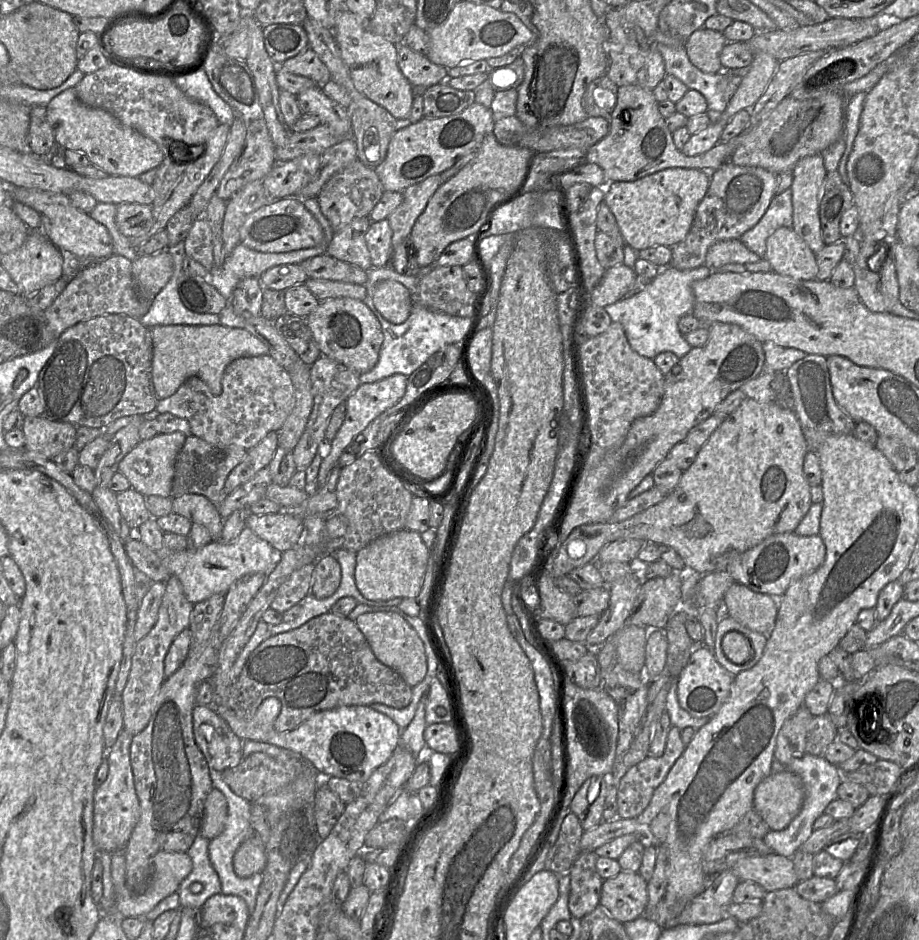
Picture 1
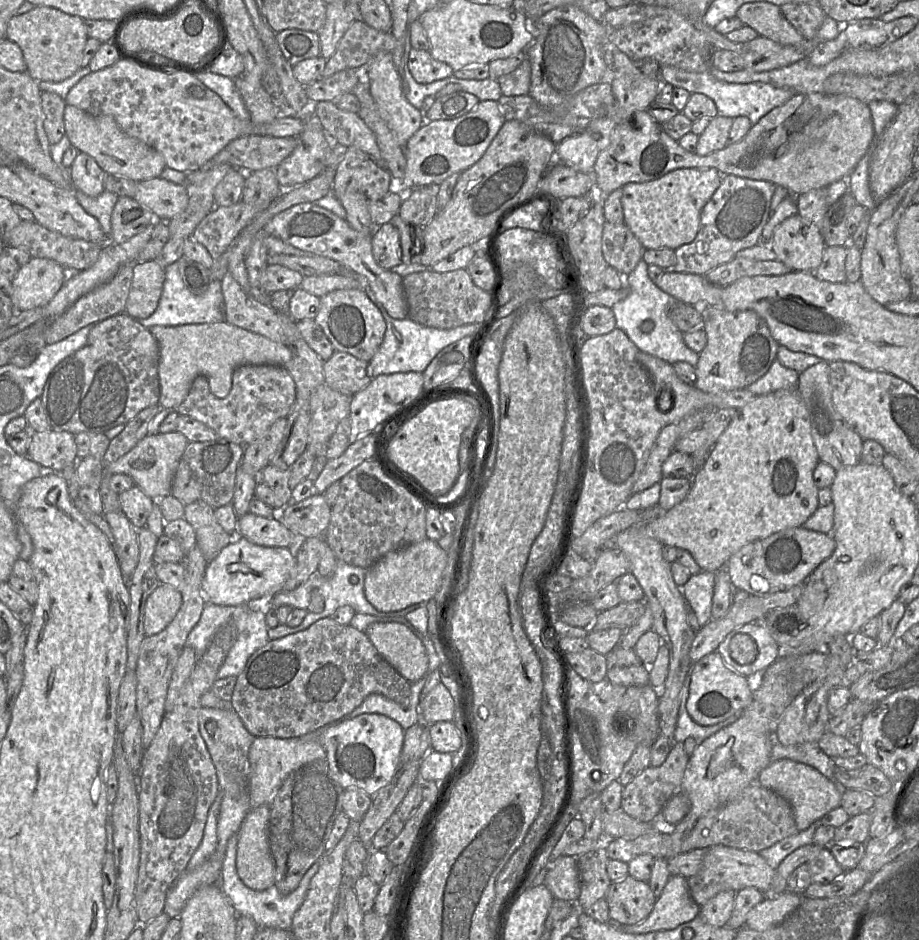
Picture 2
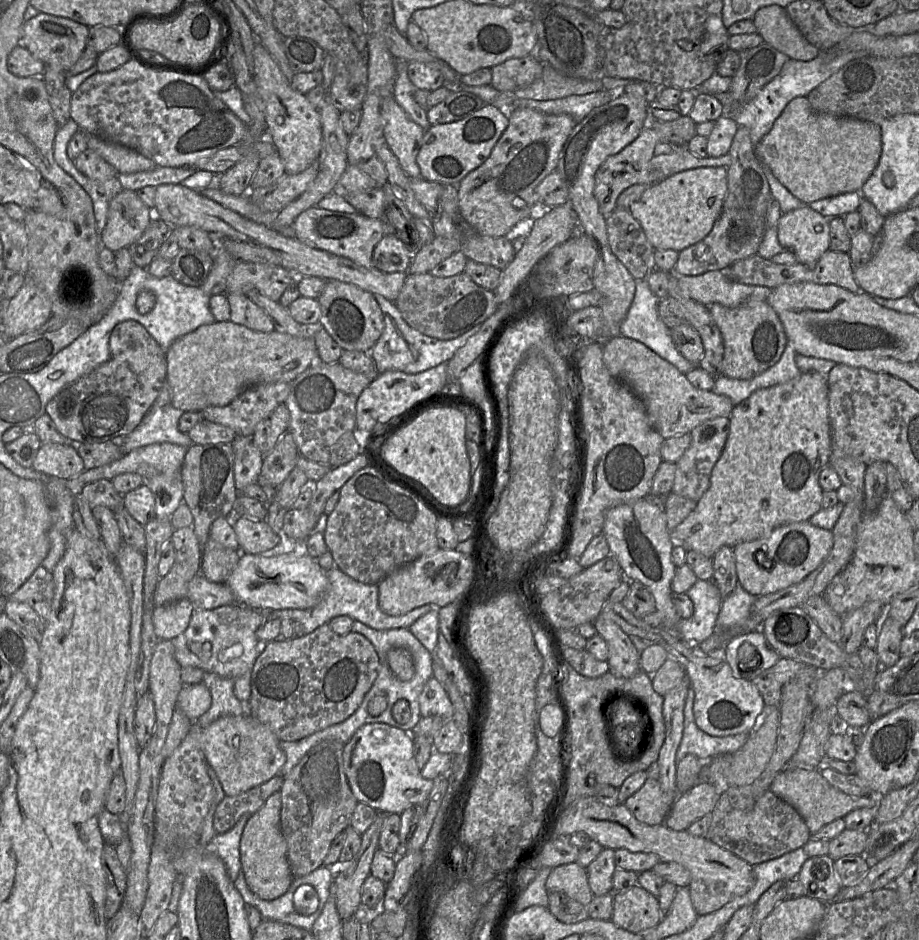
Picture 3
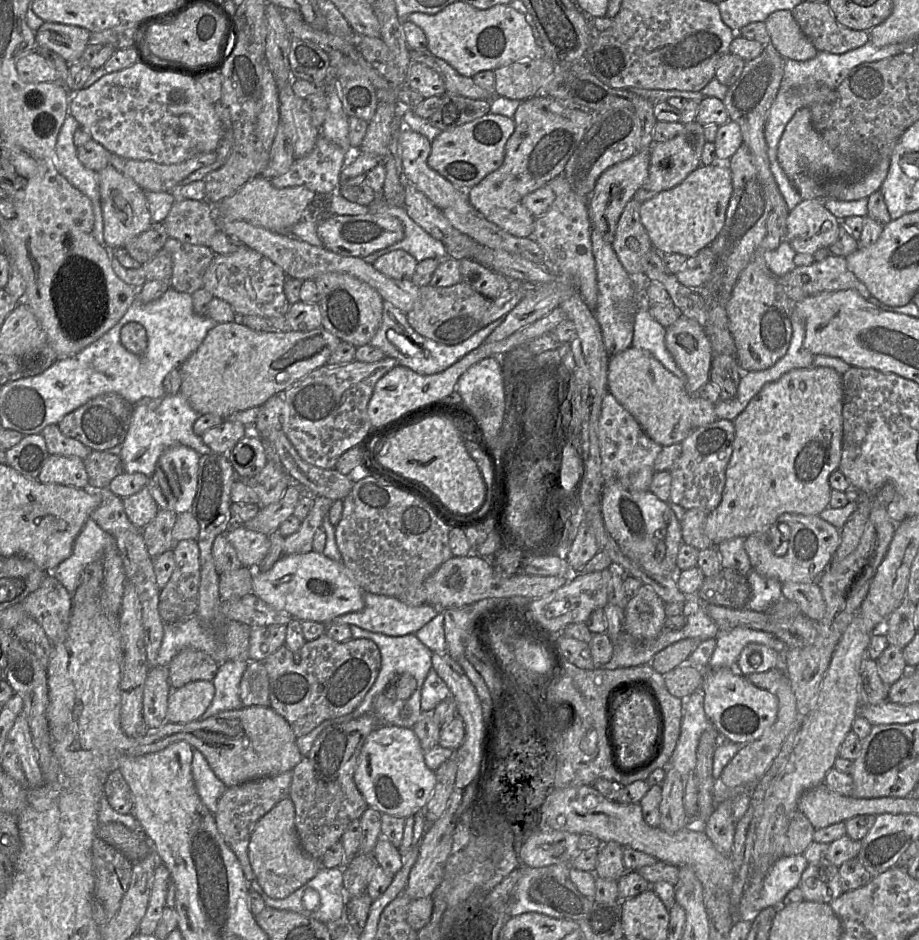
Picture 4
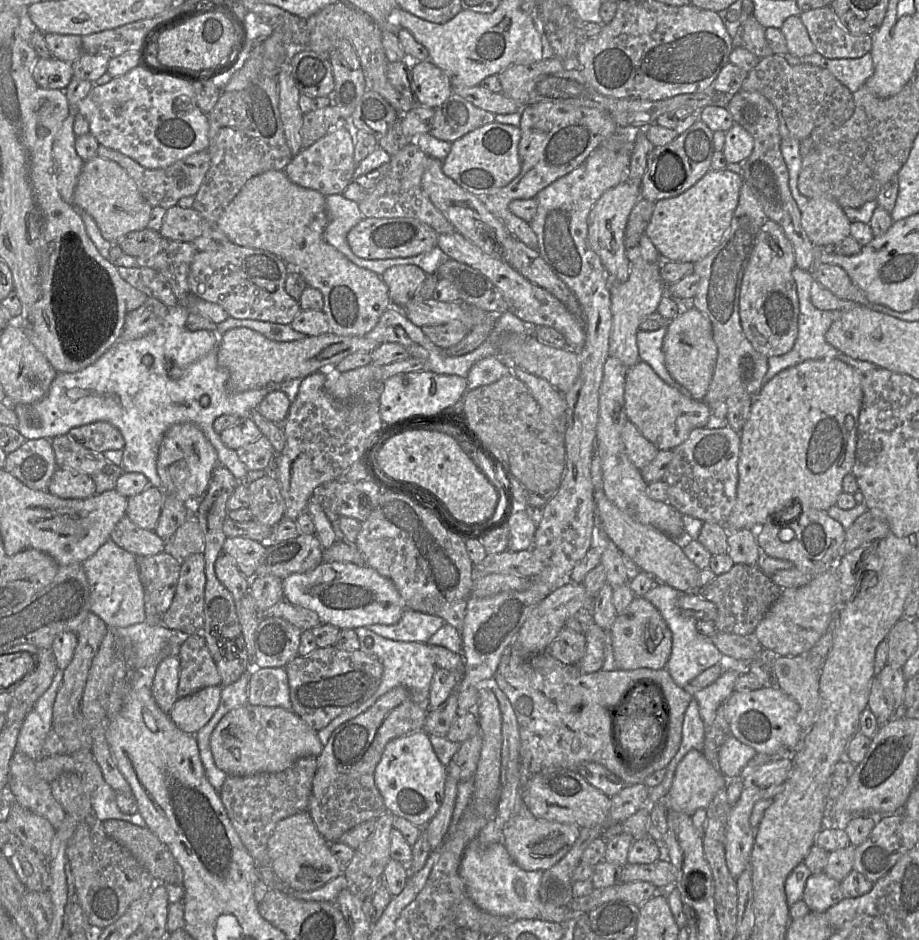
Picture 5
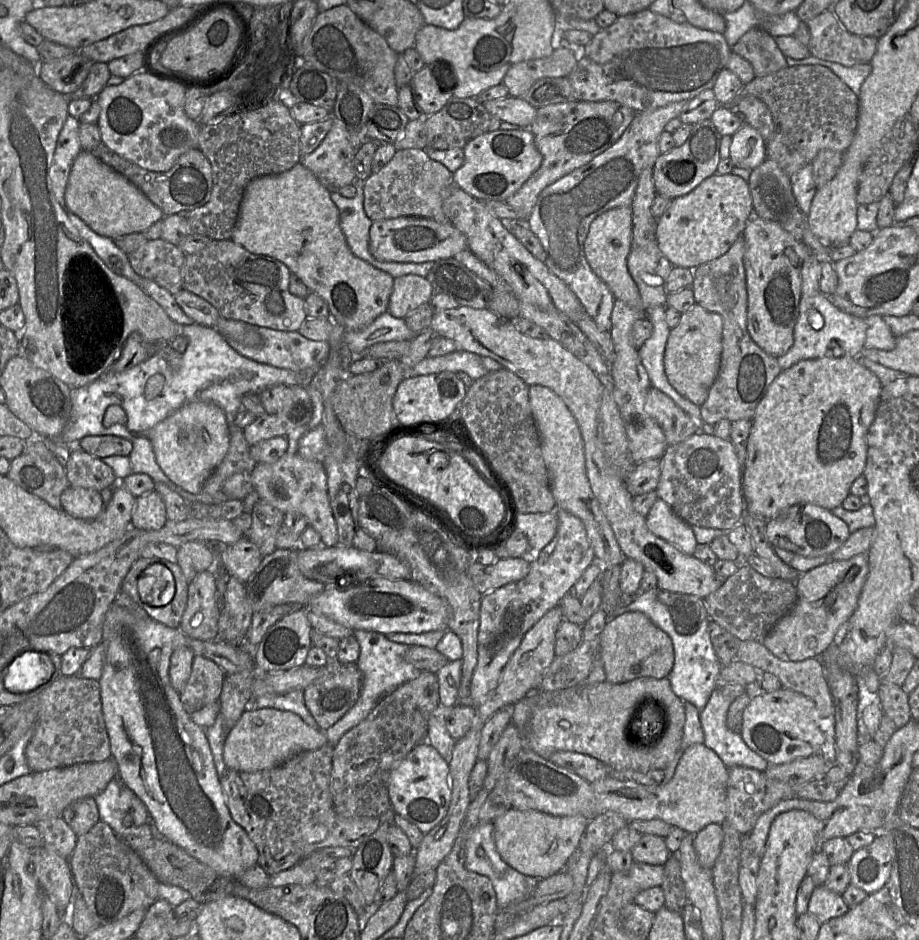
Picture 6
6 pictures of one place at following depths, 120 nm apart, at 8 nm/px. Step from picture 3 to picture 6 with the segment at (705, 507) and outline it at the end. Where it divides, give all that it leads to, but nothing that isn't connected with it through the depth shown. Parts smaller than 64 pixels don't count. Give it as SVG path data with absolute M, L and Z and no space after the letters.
M823 356L815 359L800 360L788 369L782 370L769 385L765 395L757 404L755 414L751 420L751 429L747 439L747 455L742 469L742 494L744 499L744 513L752 516L770 519L779 511L798 503L811 503L827 510L832 510L842 504L850 494L853 481L862 475L867 458L866 434L872 424L879 403L883 385L877 376L862 366L856 357Z

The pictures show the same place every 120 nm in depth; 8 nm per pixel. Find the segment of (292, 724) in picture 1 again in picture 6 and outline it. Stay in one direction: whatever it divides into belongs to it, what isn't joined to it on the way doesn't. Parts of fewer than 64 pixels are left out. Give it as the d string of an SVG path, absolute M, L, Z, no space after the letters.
M336 658L326 664L328 676L316 680L303 691L305 704L321 730L334 725L357 702L362 688L362 674L356 663L343 664Z

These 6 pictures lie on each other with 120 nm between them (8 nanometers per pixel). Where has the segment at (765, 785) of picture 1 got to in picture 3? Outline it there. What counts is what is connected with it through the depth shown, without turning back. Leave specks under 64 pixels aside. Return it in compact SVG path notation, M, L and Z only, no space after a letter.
M787 767L771 783L769 790L791 804L804 818L811 834L838 818L859 808L877 808L882 794L870 794L867 797L848 795L831 785L818 769L805 767Z

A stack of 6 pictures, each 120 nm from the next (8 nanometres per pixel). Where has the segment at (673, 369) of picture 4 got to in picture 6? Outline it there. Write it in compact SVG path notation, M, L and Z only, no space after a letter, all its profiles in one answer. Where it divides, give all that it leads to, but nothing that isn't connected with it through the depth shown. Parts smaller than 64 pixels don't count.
M667 306L649 308L646 316L653 325L653 332L638 349L639 358L646 369L651 385L670 397L699 427L703 425L700 407L680 395L668 382L664 371L664 351L669 337L670 328L666 323L665 309Z

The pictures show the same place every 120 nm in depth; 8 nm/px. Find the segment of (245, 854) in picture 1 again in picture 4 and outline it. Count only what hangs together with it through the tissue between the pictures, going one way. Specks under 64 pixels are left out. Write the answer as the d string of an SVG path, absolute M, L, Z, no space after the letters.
M289 797L278 802L256 823L249 837L248 856L257 884L274 899L288 897L324 867L321 860L302 850L295 827L295 807Z

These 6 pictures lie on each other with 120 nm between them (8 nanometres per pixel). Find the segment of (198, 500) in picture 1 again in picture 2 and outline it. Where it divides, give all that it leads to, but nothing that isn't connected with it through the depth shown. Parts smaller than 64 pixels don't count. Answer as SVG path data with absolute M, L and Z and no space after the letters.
M202 501L185 505L183 518L194 529L197 545L207 563L215 559L234 538L218 524L214 509Z

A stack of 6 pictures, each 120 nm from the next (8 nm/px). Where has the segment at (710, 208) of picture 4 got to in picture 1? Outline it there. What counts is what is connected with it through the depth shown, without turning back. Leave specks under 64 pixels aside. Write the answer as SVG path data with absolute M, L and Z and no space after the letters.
M667 168L635 181L609 182L604 202L614 214L627 246L636 251L654 246L672 248L686 238L710 182L707 171Z

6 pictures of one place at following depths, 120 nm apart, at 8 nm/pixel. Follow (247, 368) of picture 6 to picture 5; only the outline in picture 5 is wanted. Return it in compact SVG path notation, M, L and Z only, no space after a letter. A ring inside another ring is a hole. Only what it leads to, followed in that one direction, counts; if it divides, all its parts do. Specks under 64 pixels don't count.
M181 303L177 304L176 306L169 307L168 313L161 324L156 330L147 335L130 341L117 341L108 351L106 351L94 364L90 365L89 367L72 373L58 373L53 380L48 393L39 401L32 403L32 404L15 404L12 405L14 412L18 418L18 424L16 429L25 437L25 439L39 439L39 438L47 438L52 440L56 436L67 435L67 433L74 427L83 426L86 424L91 424L94 422L108 422L119 429L122 433L123 438L125 440L125 446L123 449L123 460L122 460L122 469L124 472L139 472L143 473L149 480L150 485L155 486L157 488L162 488L162 482L157 472L157 459L159 454L159 449L165 436L166 432L175 424L179 423L192 423L198 426L206 438L210 441L217 452L218 462L219 464L225 466L230 470L230 472L234 475L237 480L245 479L247 475L247 467L240 461L237 450L233 450L228 448L221 440L220 433L217 433L214 428L213 424L216 418L222 415L237 415L240 418L248 418L251 417L251 414L254 410L258 408L258 405L263 400L263 398L274 389L294 389L296 383L291 383L290 385L279 385L279 386L267 386L260 389L248 390L241 393L232 393L227 389L227 382L229 379L229 372L227 369L222 367L218 363L217 358L217 345L219 342L219 336L216 330L196 330L190 331L186 328L186 321L188 318L188 309ZM173 366L178 366L179 368L184 370L183 376L180 379L172 380L168 376L169 370Z

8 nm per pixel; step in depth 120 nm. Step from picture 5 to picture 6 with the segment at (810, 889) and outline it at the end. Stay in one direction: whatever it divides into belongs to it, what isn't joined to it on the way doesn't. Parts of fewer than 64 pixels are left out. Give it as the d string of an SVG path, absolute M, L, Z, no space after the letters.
M816 885L809 900L808 911L821 924L846 914L848 910L842 895L829 890L825 885Z

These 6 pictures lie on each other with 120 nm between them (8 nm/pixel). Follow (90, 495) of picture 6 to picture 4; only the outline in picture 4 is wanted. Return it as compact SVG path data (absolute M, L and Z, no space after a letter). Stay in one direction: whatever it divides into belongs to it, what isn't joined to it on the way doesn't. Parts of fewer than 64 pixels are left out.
M49 455L38 480L44 484L61 484L82 489L89 487L84 461L76 456Z

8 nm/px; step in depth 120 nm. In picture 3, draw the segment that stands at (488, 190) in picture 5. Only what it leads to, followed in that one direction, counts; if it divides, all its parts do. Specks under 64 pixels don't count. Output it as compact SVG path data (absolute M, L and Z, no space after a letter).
M486 103L480 110L461 120L431 125L424 132L416 157L421 178L442 185L458 185L468 173L485 162L508 123L509 118L499 108Z

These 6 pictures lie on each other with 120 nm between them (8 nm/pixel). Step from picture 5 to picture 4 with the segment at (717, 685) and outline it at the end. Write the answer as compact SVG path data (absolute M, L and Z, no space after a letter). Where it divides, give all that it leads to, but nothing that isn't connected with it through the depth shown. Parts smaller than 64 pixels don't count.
M737 627L719 630L715 639L716 647L708 665L709 670L719 668L736 670L742 650L750 643L759 643L774 648L781 653L781 657L784 657L788 650L772 633L752 628Z

